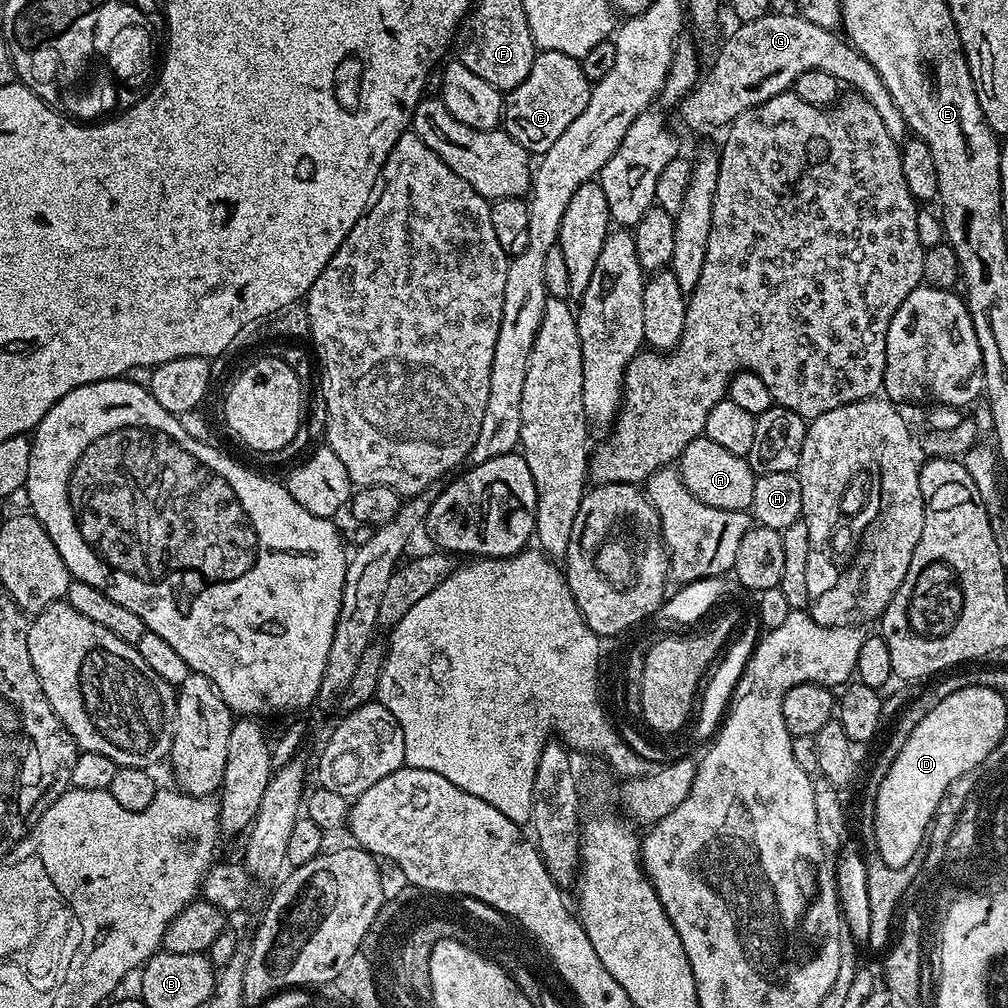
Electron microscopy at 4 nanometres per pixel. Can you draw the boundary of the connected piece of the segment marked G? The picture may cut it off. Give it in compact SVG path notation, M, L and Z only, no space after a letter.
M769 12L753 22L739 23L736 28L719 50L708 78L703 77L677 105L680 118L690 131L708 134L716 128L723 129L746 110L789 91L806 70L820 69L841 84L854 87L851 89L864 96L881 115L886 134L898 144L904 142L908 124L900 108L894 104L881 75L865 56L833 29L820 27L796 12Z

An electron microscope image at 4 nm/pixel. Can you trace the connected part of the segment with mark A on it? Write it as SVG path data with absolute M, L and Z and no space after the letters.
M700 436L684 447L680 453L678 471L686 490L690 490L694 498L706 502L706 506L739 512L751 509L757 473L753 472L745 457L730 454L730 450L718 446L718 442L710 442L708 436Z

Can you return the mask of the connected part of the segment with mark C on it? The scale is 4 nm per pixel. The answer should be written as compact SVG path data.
M537 51L534 66L530 66L530 74L526 74L526 82L504 96L503 131L530 154L543 154L554 146L554 142L558 142L566 126L570 126L570 122L574 122L574 118L586 110L591 93L592 84L586 74L582 74L577 57Z

